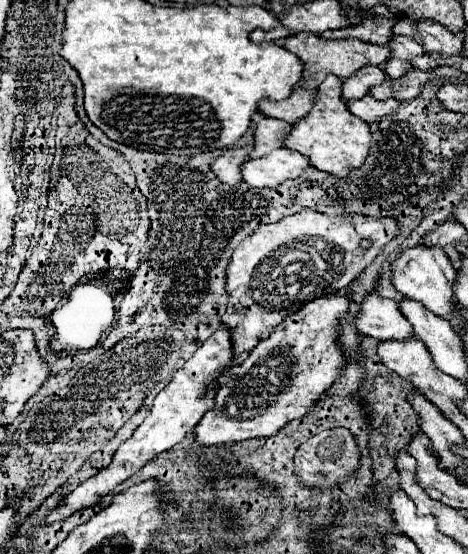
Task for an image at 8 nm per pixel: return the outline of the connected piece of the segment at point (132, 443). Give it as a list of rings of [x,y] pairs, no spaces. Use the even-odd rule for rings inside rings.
[[[222,328],[216,334],[210,336],[210,340],[206,340],[186,362],[184,366],[174,374],[174,378],[170,380],[170,384],[158,392],[158,396],[152,402],[152,410],[146,416],[146,420],[134,430],[132,438],[128,438],[124,444],[120,444],[120,448],[116,450],[110,466],[106,466],[104,470],[100,470],[96,476],[84,480],[76,490],[72,490],[58,506],[54,506],[48,516],[46,516],[46,526],[64,520],[68,516],[72,516],[78,510],[96,506],[98,502],[102,502],[102,498],[106,494],[110,494],[118,484],[122,484],[124,480],[128,480],[130,476],[134,476],[142,466],[146,466],[150,460],[154,460],[158,454],[170,450],[174,444],[178,444],[180,440],[184,440],[186,434],[190,434],[194,430],[194,426],[202,420],[202,416],[212,408],[212,392],[204,394],[206,388],[210,386],[212,380],[216,380],[220,374],[224,374],[230,366],[234,366],[232,362],[232,344],[230,344],[230,336],[228,330]]]

